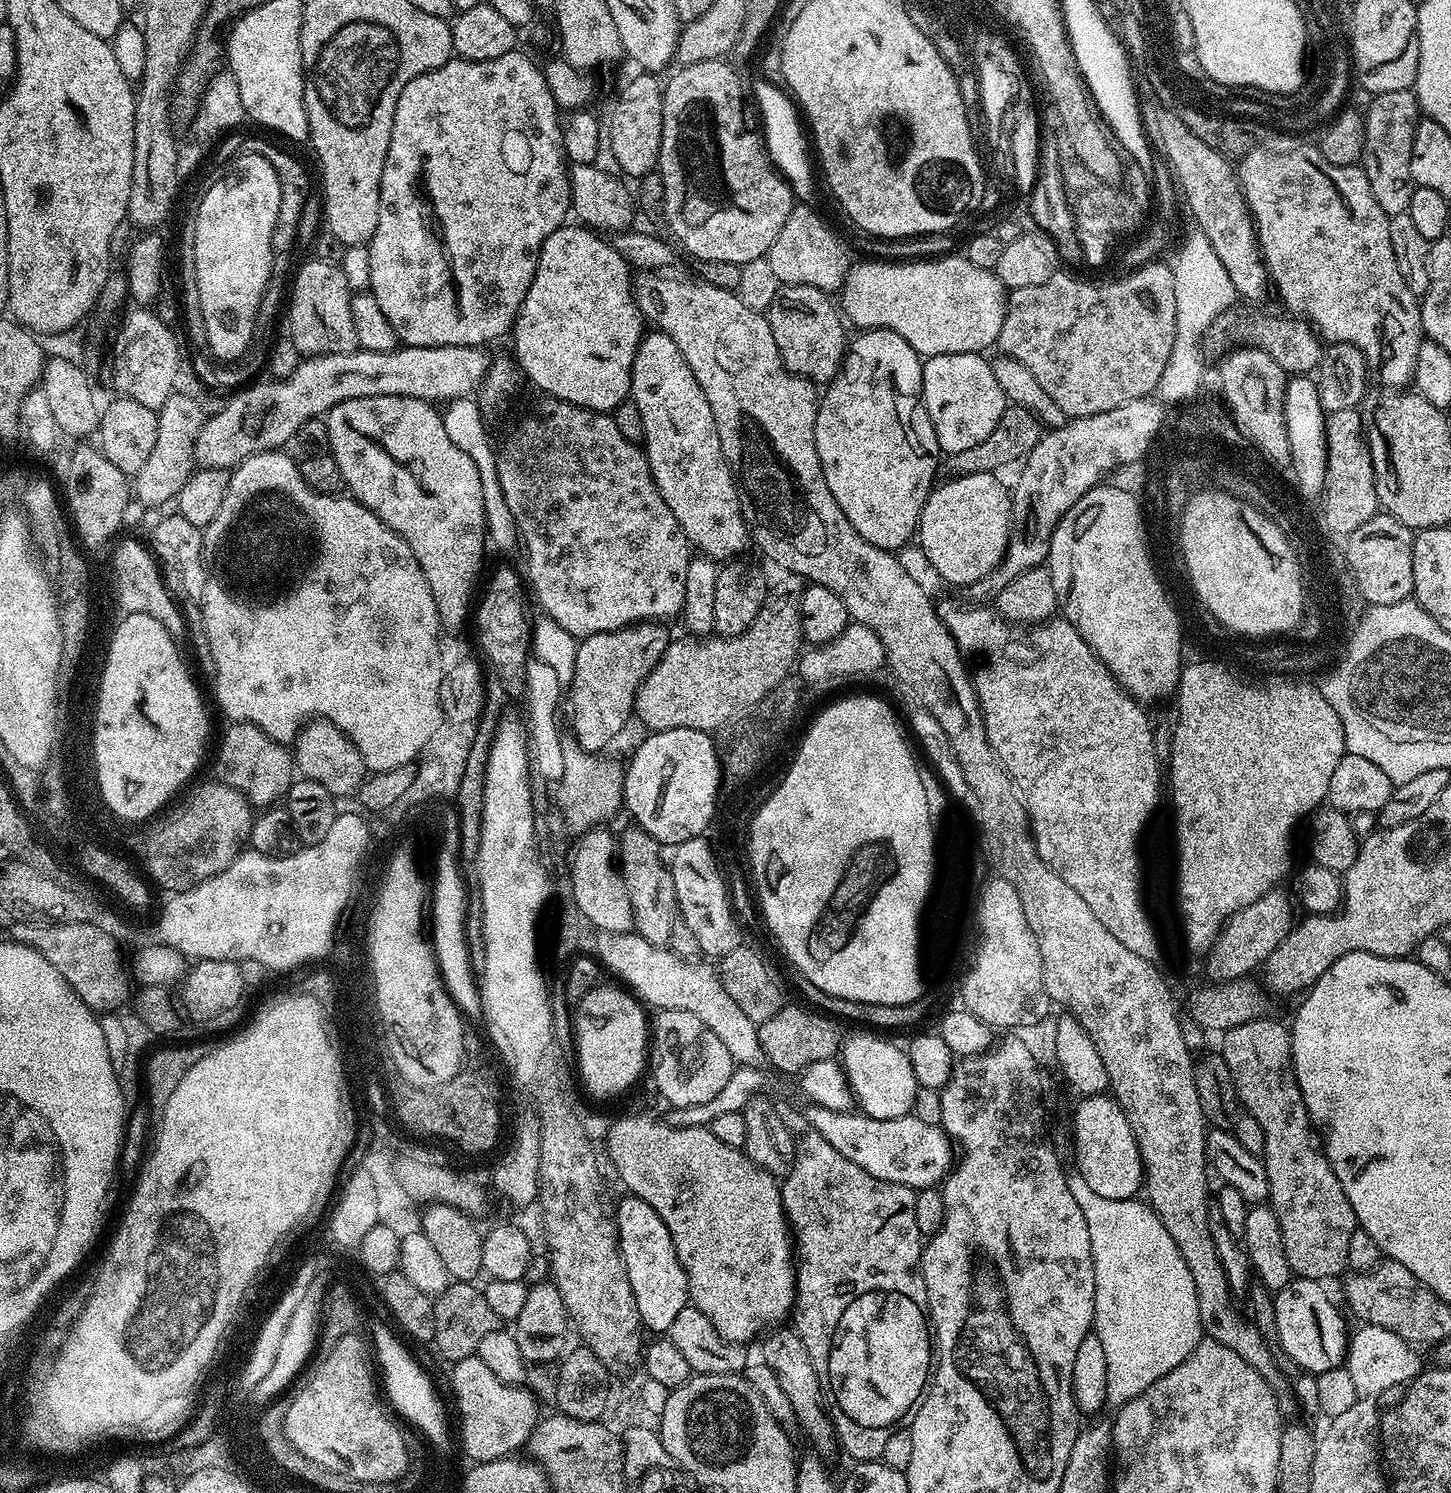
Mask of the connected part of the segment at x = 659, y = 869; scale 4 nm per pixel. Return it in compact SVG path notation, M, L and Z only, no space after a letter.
M629 826L618 836L618 867L624 880L626 890L630 894L632 913L636 916L634 925L646 942L657 945L667 945L670 932L678 917L676 906L676 891L671 867L660 857L662 846L646 830Z

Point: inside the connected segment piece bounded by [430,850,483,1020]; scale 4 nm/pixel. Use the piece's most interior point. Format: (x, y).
(447, 905)

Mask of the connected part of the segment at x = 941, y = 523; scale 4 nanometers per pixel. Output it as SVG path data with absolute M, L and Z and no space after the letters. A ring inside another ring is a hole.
M986 472L953 476L945 484L937 483L924 503L918 525L918 547L925 554L931 571L936 571L948 584L956 586L978 582L998 568L1007 550L1009 521L1012 518L1012 498L1009 489L999 480L999 475Z

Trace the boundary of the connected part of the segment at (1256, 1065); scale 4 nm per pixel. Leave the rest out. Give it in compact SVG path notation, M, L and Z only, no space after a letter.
M1268 1019L1248 1020L1240 1026L1229 1028L1222 1036L1222 1055L1226 1066L1230 1066L1230 1078L1234 1078L1243 1111L1252 1116L1258 1126L1262 1126L1262 1159L1268 1179L1267 1203L1281 1227L1282 1243L1291 1271L1305 1280L1328 1282L1331 1276L1336 1276L1349 1267L1347 1254L1350 1236L1358 1229L1356 1215L1350 1206L1350 1198L1346 1198L1346 1190L1342 1190L1342 1182L1338 1182L1338 1174L1334 1174L1332 1163L1324 1153L1321 1137L1306 1110L1304 1095L1298 1086L1298 1078L1292 1065L1291 1031L1285 1025L1283 1028L1278 1021Z

